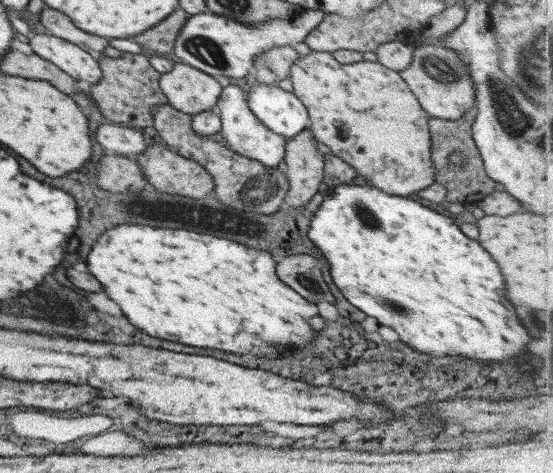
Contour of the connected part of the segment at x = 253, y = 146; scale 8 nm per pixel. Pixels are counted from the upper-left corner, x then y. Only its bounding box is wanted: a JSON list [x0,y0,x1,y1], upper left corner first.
[215,84,288,168]

